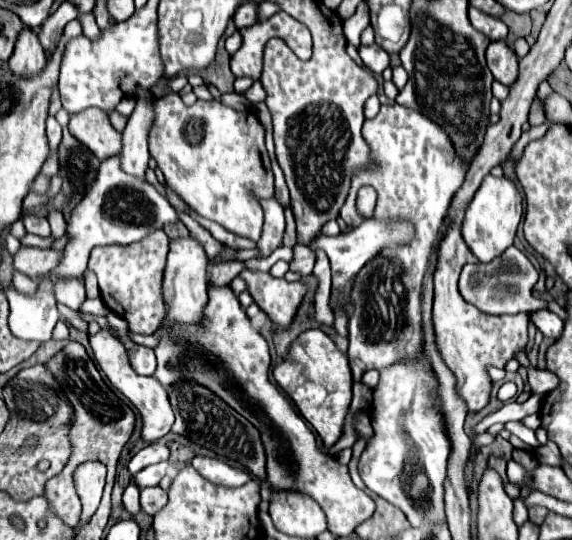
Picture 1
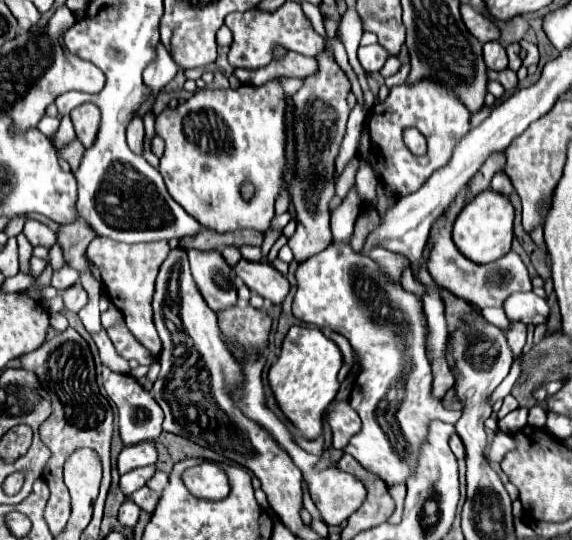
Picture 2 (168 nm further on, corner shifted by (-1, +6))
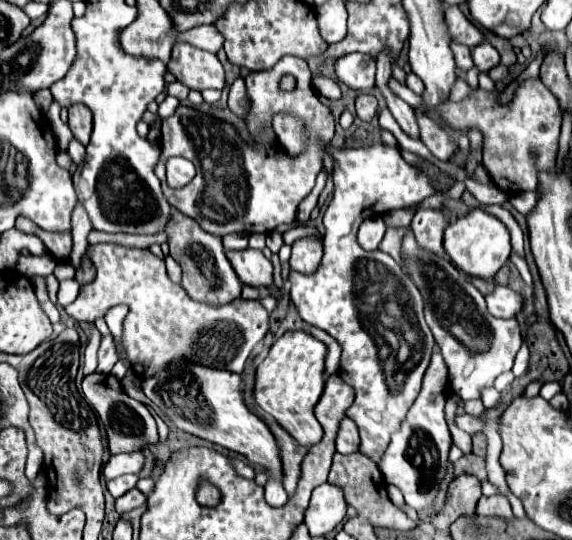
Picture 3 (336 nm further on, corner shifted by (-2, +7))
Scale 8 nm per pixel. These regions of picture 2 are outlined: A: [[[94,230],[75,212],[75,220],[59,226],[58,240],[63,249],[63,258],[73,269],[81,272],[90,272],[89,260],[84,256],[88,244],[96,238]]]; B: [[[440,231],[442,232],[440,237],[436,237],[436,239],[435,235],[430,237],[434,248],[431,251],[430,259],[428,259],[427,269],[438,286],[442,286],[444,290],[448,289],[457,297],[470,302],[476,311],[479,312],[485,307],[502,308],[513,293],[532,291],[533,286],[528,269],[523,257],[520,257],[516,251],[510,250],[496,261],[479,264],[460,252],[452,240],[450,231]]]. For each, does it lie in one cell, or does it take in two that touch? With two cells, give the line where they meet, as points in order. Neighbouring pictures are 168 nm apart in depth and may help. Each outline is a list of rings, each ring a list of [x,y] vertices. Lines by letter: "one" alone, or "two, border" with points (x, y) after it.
A: one
B: one

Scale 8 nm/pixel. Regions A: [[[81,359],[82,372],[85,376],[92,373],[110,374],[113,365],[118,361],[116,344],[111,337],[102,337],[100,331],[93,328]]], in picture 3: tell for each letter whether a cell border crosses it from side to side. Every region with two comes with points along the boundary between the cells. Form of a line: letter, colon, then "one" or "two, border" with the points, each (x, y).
A: two, border (102, 337), (96, 350), (95, 372)

